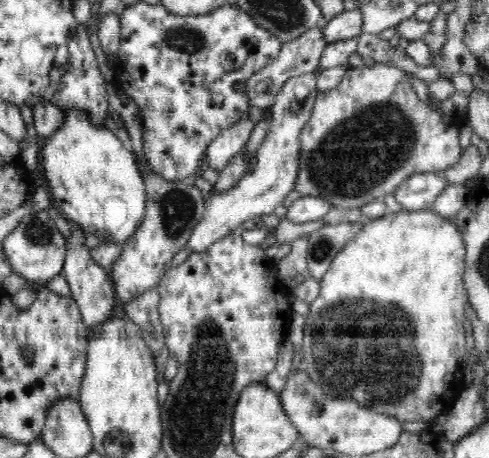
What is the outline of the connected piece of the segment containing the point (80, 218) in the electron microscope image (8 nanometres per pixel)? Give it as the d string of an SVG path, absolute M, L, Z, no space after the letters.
M76 109L62 111L64 122L52 134L41 139L39 166L44 175L45 185L51 196L52 204L59 213L73 224L77 224L86 235L94 234L100 243L114 243L124 246L134 236L146 208L146 189L144 179L136 158L131 150L124 149L122 142L112 131L103 126L92 124L82 111Z

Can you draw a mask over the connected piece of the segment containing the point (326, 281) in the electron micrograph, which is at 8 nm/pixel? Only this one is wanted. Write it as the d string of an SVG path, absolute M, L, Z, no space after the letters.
M431 209L386 214L382 218L366 222L362 230L356 235L332 260L328 272L322 277L320 294L309 306L309 315L303 326L304 342L301 346L301 353L304 357L301 359L299 370L308 373L308 377L315 383L320 381L322 386L336 398L351 398L358 401L362 407L371 408L374 412L392 416L401 421L416 420L425 423L432 421L435 417L445 414L449 408L452 408L452 404L460 396L460 391L465 387L466 380L463 370L467 354L464 319L467 317L464 313L464 306L466 306L468 297L463 283L466 248L464 237L462 237L462 233L454 220L446 220Z

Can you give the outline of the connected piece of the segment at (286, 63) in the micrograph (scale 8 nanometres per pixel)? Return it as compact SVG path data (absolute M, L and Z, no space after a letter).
M322 28L317 31L307 31L293 43L283 44L281 51L274 60L271 60L266 67L261 68L255 75L250 76L248 80L236 84L236 89L249 97L251 107L268 109L273 106L278 92L287 80L318 70L320 56L326 47L328 47L328 43L324 39Z

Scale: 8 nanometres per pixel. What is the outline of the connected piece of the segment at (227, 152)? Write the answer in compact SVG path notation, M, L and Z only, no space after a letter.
M251 119L239 120L236 124L220 131L220 134L208 144L206 156L208 167L221 171L238 154L246 144L254 130Z

